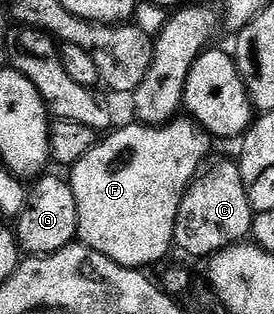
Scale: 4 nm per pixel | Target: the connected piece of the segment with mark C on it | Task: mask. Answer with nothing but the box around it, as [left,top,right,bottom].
[172,161,253,256]

